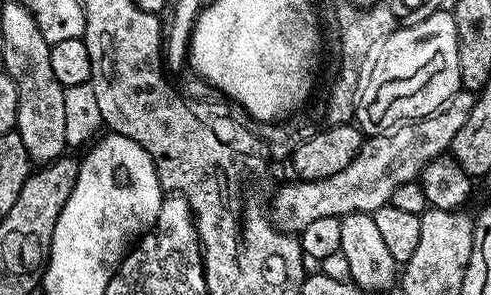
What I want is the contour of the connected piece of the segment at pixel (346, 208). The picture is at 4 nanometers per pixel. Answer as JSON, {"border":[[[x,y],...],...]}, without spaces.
{"border":[[[460,88],[437,113],[396,125],[386,134],[368,137],[341,172],[312,182],[299,180],[294,183],[296,186],[283,186],[280,190],[278,187],[273,194],[275,225],[284,232],[301,232],[313,220],[321,220],[321,216],[340,219],[344,214],[374,214],[377,208],[390,203],[397,188],[416,181],[430,162],[450,151],[453,136],[461,132],[461,124],[473,112],[475,99],[472,91]]]}

